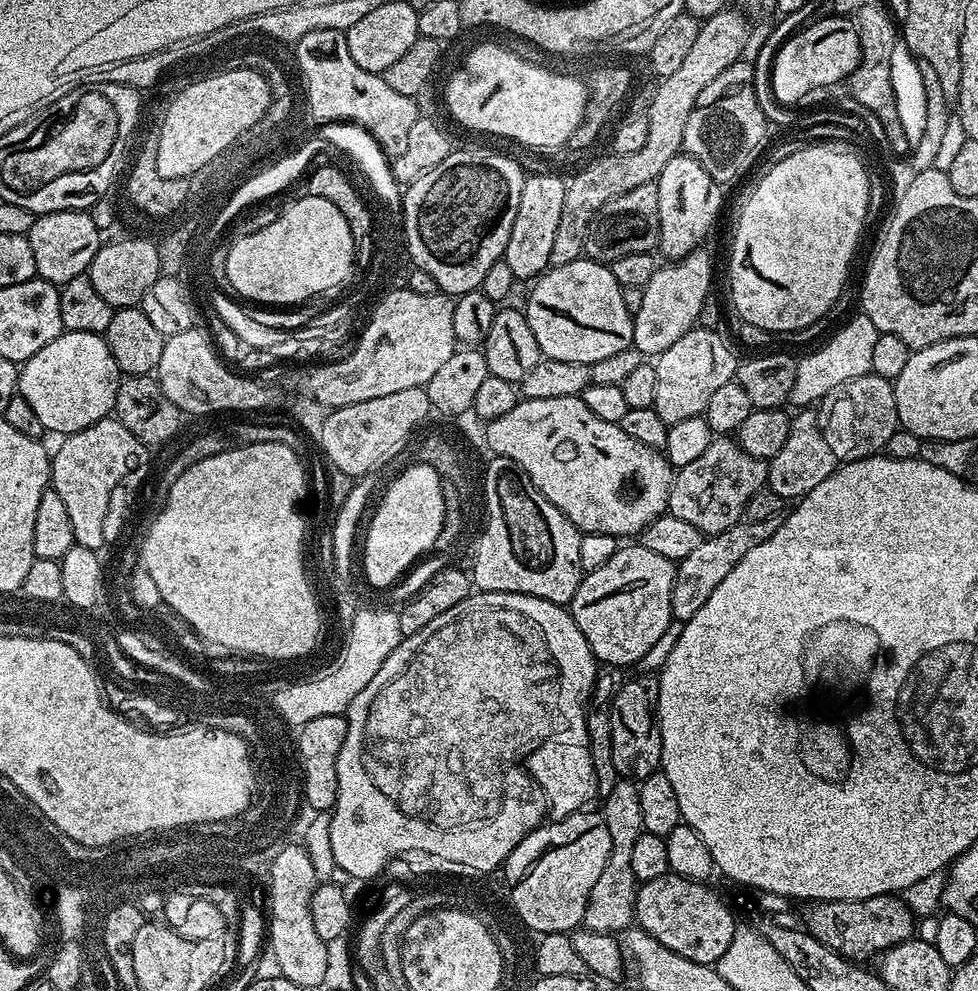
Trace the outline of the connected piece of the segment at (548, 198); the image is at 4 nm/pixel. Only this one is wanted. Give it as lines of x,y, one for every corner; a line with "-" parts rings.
551,171
528,174
524,177
522,198
518,202
518,214
514,214
514,226
510,230
510,242
506,242
504,261
517,281
531,281
548,271
550,249
558,234
558,222
562,218
562,202
566,198
566,183
552,176

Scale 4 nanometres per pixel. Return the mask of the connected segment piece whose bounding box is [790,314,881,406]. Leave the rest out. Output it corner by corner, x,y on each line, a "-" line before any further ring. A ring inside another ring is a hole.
857,314
853,320
846,321
821,348
806,353
804,357
801,355
796,362
794,390
790,390
791,403
800,404
796,406
815,405
836,386
850,382
851,379
858,378
860,375
871,373
870,354
880,334
868,316

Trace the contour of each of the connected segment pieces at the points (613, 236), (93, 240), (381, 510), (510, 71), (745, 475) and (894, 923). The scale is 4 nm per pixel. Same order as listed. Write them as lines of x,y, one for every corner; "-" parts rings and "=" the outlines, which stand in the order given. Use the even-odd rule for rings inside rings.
655,183
643,184
635,190
626,190
626,194
602,206
588,227
588,236
584,239
584,256
610,266
618,258
626,258
626,254
652,252
659,242
658,190
=
66,210
65,212
47,212
45,216
37,216
34,226
30,226
27,237
30,246
34,250
34,266
36,275
41,280
50,282
54,285
62,285
70,282
70,278
78,278
85,275
94,254
98,254
102,243
102,230
94,226
94,218
88,210
=
428,462
412,464
405,472
400,472
388,484
376,513
367,521
368,533
363,533
362,548
364,544
364,576
376,588
388,588
423,552
433,551
436,540
442,530
444,520
444,502
442,482
438,474
=
480,44
468,57
464,60
464,65
457,70
452,76
452,81
448,84
448,112
461,124
464,128
473,128
476,132
489,132
495,138
503,138
505,140
516,140
519,144
525,144
528,148
537,150
545,150
544,148
564,148
568,143
568,139
574,130
579,128
584,118
588,102
588,89
583,79
575,80
572,76
563,76
560,72
551,72
548,68
543,68
540,64
531,64
528,60
523,60
516,52
511,52
508,48
503,48
500,44
=
720,434
706,446
702,458
690,462
690,466
682,466
673,475
668,512
674,518
682,518
682,522
690,522
690,526
705,537
717,536
745,519
744,511
750,498
767,483
768,464
746,454
735,439
=
896,894
865,900
813,900
805,908
803,927
807,932
853,962
868,962
864,960
879,957
895,944
913,939
912,931
918,924
907,902

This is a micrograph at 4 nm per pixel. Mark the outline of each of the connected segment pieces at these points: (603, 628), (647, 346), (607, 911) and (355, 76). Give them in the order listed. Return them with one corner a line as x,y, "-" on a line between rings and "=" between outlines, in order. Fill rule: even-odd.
639,542
632,543
629,548
617,547
614,558
598,566
598,570
584,572
570,605
578,630
582,630
592,655
604,666
612,666
608,664
639,665
646,652
658,642
673,622
672,591
676,577
676,564
670,558
662,558
662,554
654,554
654,550
646,550
=
697,250
684,256
681,260
673,260
657,267
656,273
650,278
650,282
644,285
642,294
642,306
632,318
632,347
637,348
641,354
648,358
656,358
674,345
678,339
692,328
697,327
702,306
710,299
708,292
712,288
712,256
705,250
=
617,779
614,790
610,790
610,794
603,797
602,803
606,830
610,830
610,858
606,862
606,870
602,870
598,882
594,882
594,890
590,890
583,927
589,932
601,932
611,936
623,933
624,929
633,923
636,915
638,882
634,878
634,870
630,870
630,853
634,850
634,842
638,842
641,832
644,831
644,823
640,790
631,779
=
310,30
310,34
296,41
294,51
295,67
308,76
308,83
311,84
313,121
356,124
376,139
385,156
391,158
404,153
410,126
414,126
418,118
417,101
386,86
381,73
362,70
362,66
350,58
345,33
338,30

